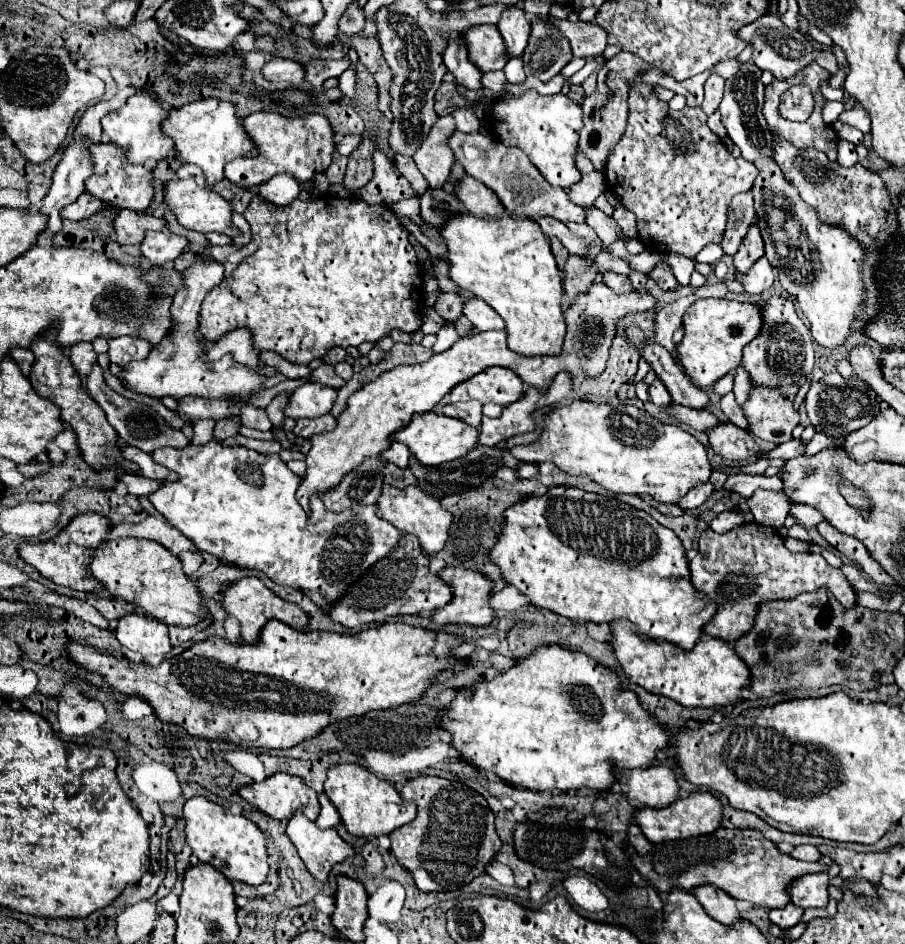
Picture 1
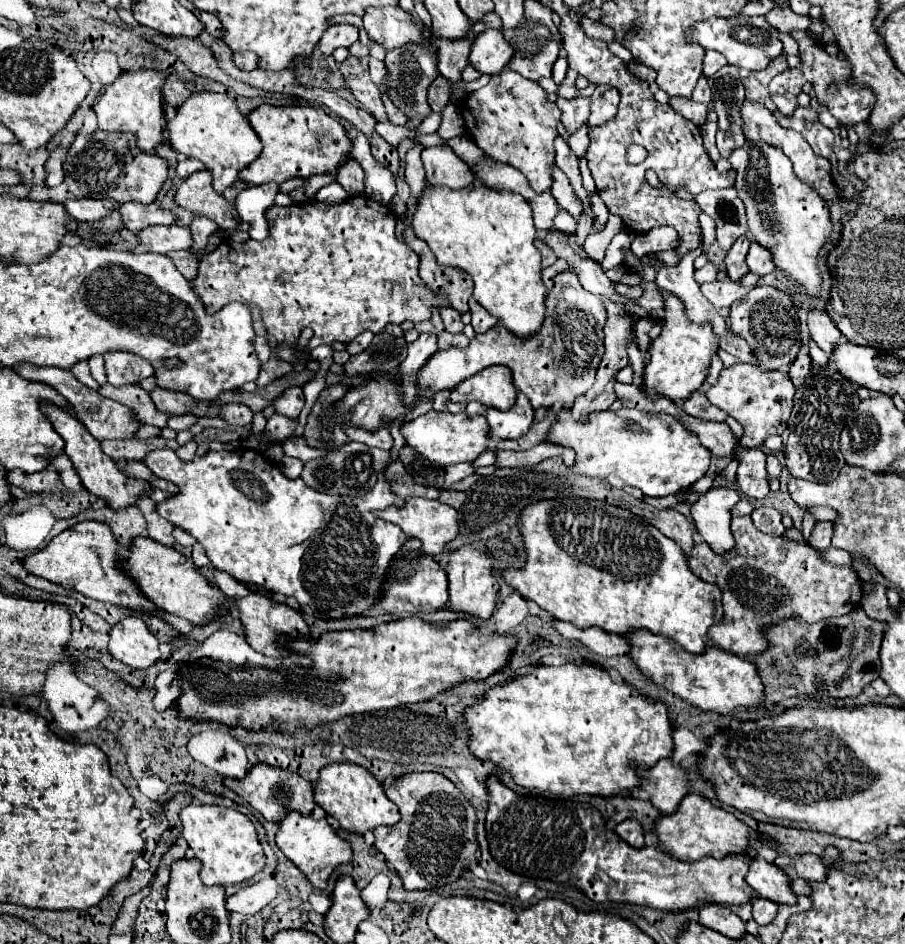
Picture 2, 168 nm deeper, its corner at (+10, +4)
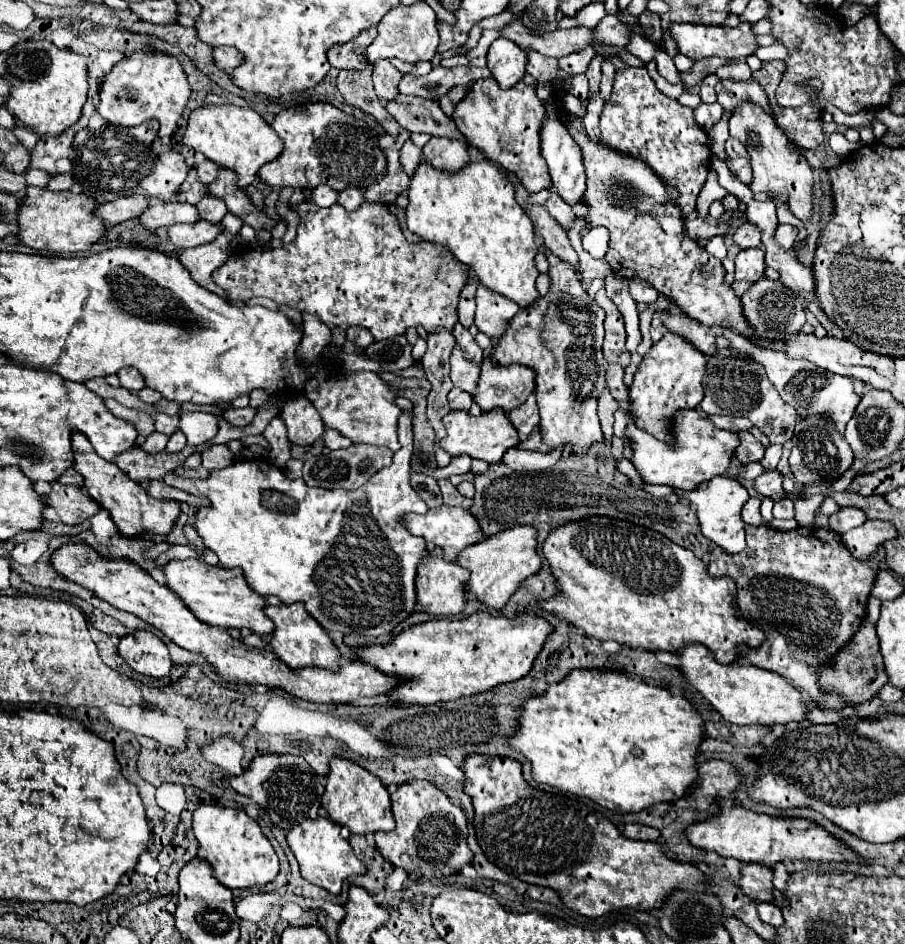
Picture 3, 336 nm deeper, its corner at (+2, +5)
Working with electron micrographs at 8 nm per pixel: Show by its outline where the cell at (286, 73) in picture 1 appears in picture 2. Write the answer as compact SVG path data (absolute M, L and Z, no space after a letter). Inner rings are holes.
M233 52L233 62L241 70L255 70L257 68L257 56L253 56L253 52Z

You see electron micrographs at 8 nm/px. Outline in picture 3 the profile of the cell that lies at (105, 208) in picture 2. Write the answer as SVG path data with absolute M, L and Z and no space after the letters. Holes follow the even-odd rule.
M129 195L129 197L119 197L111 203L103 203L95 209L95 215L105 221L107 227L113 227L117 223L123 223L127 219L139 217L147 207L147 199L141 195Z

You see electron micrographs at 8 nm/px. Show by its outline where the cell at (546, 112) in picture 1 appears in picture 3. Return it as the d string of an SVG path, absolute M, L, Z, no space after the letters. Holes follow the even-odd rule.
M493 77L477 81L471 95L453 111L453 121L469 143L483 151L487 159L513 171L533 193L551 187L551 175L547 173L547 163L541 155L541 121L545 121L545 117L547 111L537 97L535 87L519 81L511 89L501 89Z

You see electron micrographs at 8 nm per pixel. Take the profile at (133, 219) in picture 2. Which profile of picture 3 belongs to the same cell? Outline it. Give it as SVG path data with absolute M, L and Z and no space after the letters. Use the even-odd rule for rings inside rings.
M149 199L149 207L139 215L139 221L147 229L171 227L175 223L195 223L199 219L197 207L185 203L161 203L159 199Z

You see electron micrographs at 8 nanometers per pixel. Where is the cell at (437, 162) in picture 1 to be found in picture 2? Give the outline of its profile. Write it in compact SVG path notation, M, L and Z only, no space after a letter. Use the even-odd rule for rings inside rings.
M447 104L447 108L443 110L443 122L441 122L441 128L437 130L437 134L441 138L449 140L449 138L459 136L463 132L463 128L465 128L465 124L461 120L461 114L459 114L457 106L455 104Z

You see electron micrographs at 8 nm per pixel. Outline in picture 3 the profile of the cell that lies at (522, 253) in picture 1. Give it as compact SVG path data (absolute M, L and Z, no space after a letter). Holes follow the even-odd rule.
M425 159L419 169L411 177L409 187L409 207L407 207L407 227L417 233L421 239L447 247L461 263L469 265L479 281L489 287L493 293L499 293L511 301L515 301L521 309L531 307L539 299L539 291L535 279L539 271L535 267L537 243L533 233L533 223L527 213L519 207L513 195L513 185L499 173L493 163L469 163L459 173L441 173L435 171Z

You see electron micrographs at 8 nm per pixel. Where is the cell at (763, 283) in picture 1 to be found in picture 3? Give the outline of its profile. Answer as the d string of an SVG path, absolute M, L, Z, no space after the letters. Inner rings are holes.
M779 225L775 239L777 239L777 245L781 245L781 247L785 247L785 251L789 251L793 247L795 239L797 239L797 227L793 227L793 225Z

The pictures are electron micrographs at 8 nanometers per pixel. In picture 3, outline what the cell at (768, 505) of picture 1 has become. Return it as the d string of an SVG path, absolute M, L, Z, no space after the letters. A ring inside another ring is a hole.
M765 469L755 481L755 491L765 495L765 497L769 497L769 499L773 499L773 501L785 497L785 489L781 485L781 477L783 475L777 469Z

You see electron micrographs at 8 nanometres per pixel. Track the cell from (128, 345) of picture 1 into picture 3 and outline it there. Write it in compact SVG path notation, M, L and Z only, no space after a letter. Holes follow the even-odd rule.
M133 367L122 368L117 373L117 377L120 381L120 385L127 387L127 389L139 391L139 389L143 389L146 386L144 380L141 379L141 375L139 375L139 371L133 369Z

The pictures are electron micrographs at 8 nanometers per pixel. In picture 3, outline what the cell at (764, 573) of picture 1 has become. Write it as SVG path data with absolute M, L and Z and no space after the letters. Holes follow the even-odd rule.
M745 525L747 533L747 547L737 553L729 555L721 551L721 547L715 547L709 553L709 575L713 577L731 577L737 583L737 607L741 615L753 627L761 629L765 633L765 641L759 647L747 647L741 645L739 655L761 669L773 671L781 677L787 677L787 683L791 683L795 689L803 691L811 701L819 703L825 709L843 711L845 703L841 697L823 695L817 687L817 667L831 659L857 631L861 621L865 619L867 611L867 599L871 595L871 587L877 575L875 565L867 561L859 561L841 543L841 537L831 529L821 527L797 527L793 531L777 531L773 527L755 527Z

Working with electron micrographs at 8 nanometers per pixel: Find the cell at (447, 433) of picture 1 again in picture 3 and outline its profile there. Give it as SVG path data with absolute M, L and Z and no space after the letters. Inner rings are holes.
M491 409L489 413L481 413L479 417L473 417L467 411L449 411L443 417L443 427L445 427L447 435L437 441L437 447L447 451L451 457L469 455L471 459L499 463L503 453L519 443L515 427L509 423L507 413L501 409Z

